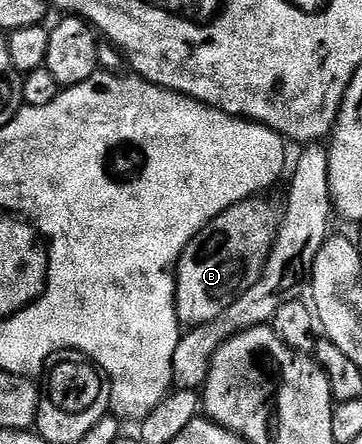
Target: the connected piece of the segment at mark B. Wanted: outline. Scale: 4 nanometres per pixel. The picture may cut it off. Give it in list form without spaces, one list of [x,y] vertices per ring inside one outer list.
[[[260,195],[229,207],[185,247],[175,268],[175,310],[180,326],[208,325],[262,279],[281,222],[280,206],[265,198]]]

